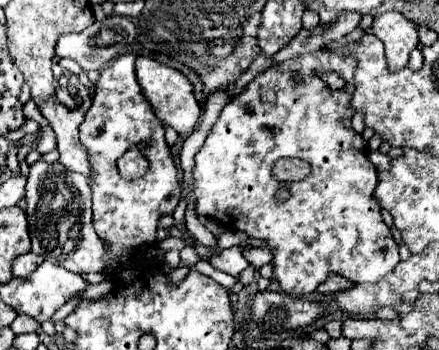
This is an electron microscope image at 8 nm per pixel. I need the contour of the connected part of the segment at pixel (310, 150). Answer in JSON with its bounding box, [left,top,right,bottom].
[182,51,400,297]

